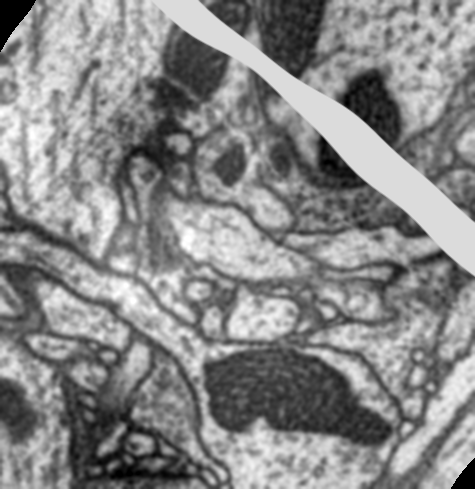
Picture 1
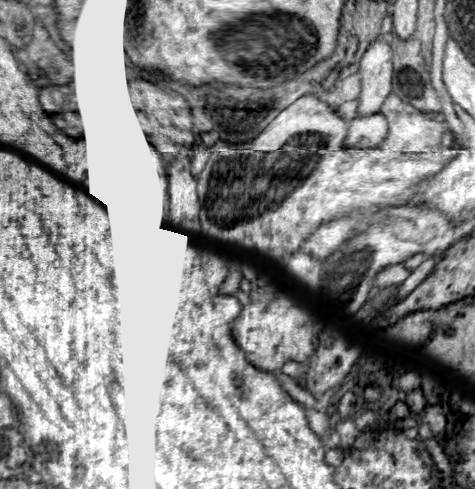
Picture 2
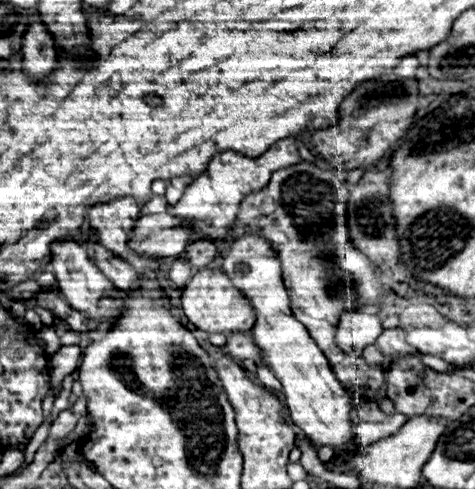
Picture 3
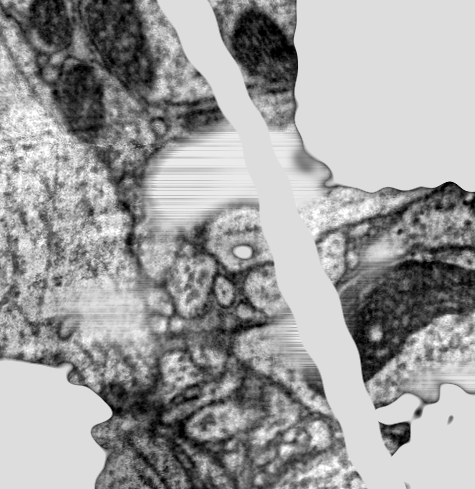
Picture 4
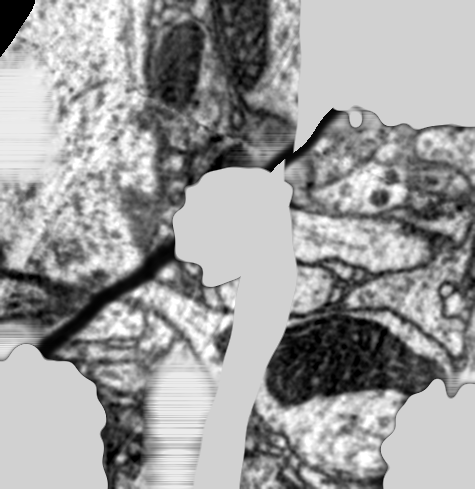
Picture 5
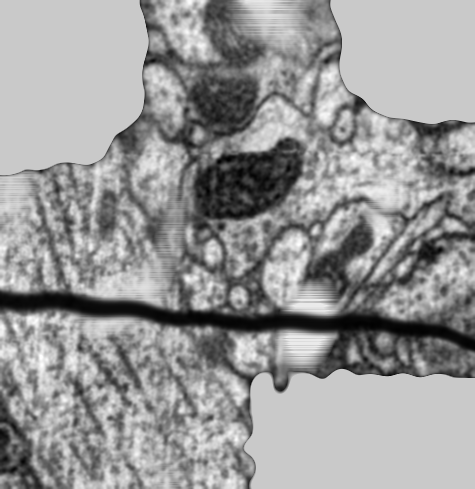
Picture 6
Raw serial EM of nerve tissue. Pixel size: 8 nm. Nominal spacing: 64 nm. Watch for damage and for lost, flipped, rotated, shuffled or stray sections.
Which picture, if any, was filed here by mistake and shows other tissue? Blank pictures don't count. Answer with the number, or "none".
none

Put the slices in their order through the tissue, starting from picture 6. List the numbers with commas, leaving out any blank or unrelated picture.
6, 2, 3, 4, 5, 1

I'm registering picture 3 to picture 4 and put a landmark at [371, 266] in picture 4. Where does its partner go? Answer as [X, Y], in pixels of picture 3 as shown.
[218, 362]

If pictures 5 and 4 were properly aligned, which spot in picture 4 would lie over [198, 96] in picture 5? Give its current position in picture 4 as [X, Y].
[114, 124]

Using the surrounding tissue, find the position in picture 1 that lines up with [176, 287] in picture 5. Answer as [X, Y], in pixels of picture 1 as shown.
[172, 310]

